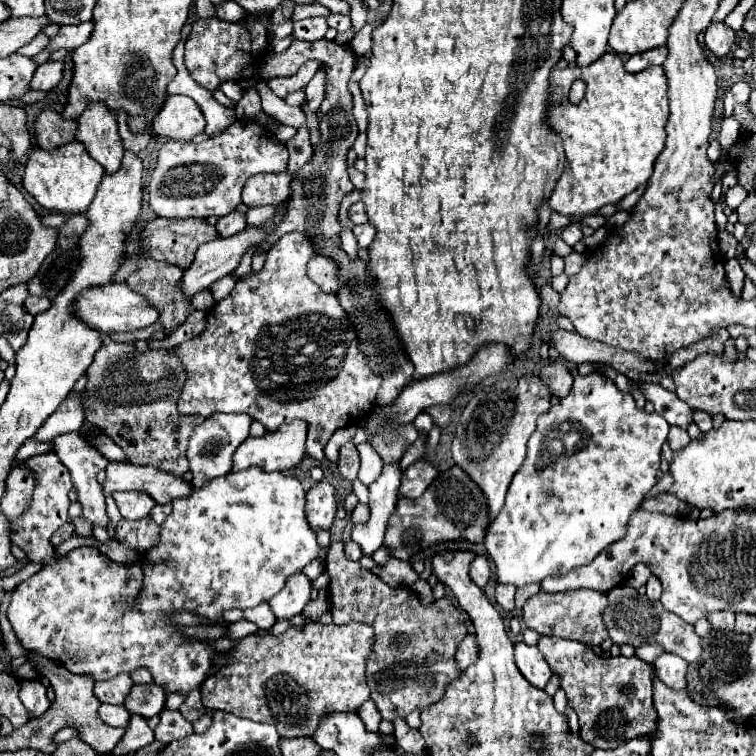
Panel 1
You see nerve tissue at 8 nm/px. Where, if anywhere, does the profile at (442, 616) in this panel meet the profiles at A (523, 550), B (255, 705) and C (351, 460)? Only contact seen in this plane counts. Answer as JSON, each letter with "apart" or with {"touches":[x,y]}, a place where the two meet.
{"A":"apart","B":{"touches":[370,651]},"C":"apart"}

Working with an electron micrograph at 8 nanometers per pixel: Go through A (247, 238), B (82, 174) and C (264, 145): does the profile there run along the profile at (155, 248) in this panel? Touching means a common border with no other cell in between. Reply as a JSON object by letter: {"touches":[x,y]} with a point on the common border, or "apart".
{"A":{"touches":[196,251]},"B":"apart","C":{"touches":[182,217]}}

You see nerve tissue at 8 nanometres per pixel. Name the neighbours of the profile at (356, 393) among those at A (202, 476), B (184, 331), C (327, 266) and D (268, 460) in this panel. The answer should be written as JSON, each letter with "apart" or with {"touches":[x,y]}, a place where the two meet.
{"A":{"touches":[231,412]},"B":{"touches":[195,334]},"C":{"touches":[312,280]},"D":{"touches":[292,421]}}

